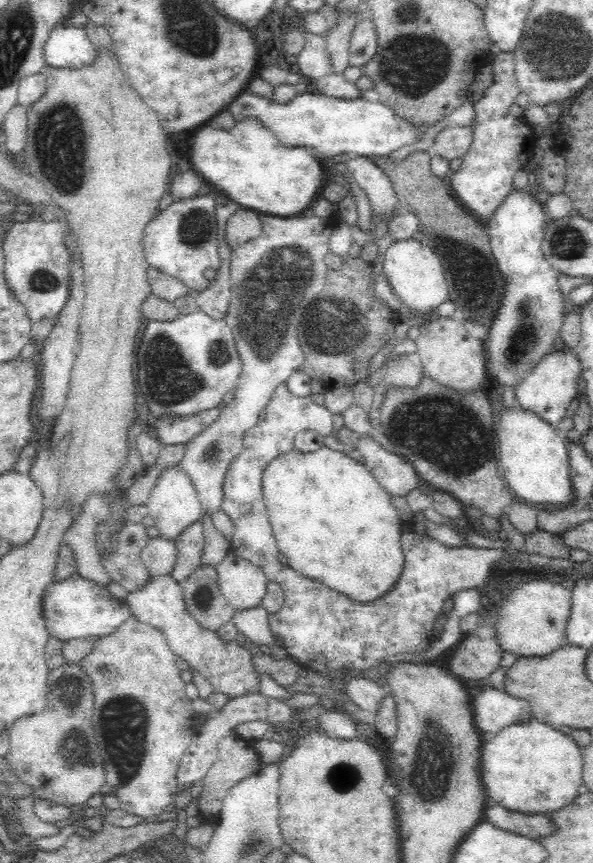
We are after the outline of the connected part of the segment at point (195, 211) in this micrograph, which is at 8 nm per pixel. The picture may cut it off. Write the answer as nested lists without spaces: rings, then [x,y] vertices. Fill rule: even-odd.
[[[214,194],[173,200],[146,225],[142,240],[146,262],[201,293],[210,284],[202,272],[220,266],[218,232]]]

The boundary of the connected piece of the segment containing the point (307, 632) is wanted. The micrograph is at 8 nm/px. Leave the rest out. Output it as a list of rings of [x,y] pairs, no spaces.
[[[280,384],[278,388],[272,393],[271,399],[268,401],[268,404],[265,406],[266,416],[263,420],[259,420],[256,423],[256,426],[252,426],[252,428],[248,429],[245,432],[243,438],[243,449],[240,451],[240,454],[230,462],[230,466],[228,466],[228,472],[226,472],[226,476],[224,476],[224,482],[222,482],[222,502],[220,502],[220,509],[224,510],[224,512],[229,516],[235,526],[235,531],[233,532],[233,539],[231,541],[232,552],[236,553],[238,556],[244,558],[248,562],[255,564],[257,567],[260,567],[265,573],[268,581],[276,582],[280,584],[280,587],[283,589],[285,593],[285,602],[282,608],[278,610],[278,613],[274,613],[269,616],[268,625],[270,626],[270,633],[272,633],[275,642],[277,645],[282,647],[285,651],[285,654],[288,654],[291,657],[292,661],[298,661],[305,668],[310,668],[310,670],[314,670],[314,672],[318,672],[320,676],[326,678],[332,682],[342,681],[344,682],[346,678],[346,674],[348,672],[364,672],[369,671],[371,669],[375,670],[382,664],[383,662],[392,662],[398,654],[402,656],[402,654],[422,654],[422,652],[426,652],[428,648],[430,648],[430,644],[434,641],[435,636],[432,634],[434,632],[434,624],[436,624],[436,618],[440,616],[443,612],[444,602],[448,597],[453,597],[455,593],[458,593],[460,590],[470,590],[470,588],[479,588],[484,586],[485,581],[489,577],[490,566],[500,560],[503,556],[506,555],[506,548],[477,548],[477,547],[450,547],[442,545],[442,543],[428,537],[428,535],[419,534],[415,532],[410,532],[410,530],[402,530],[402,552],[404,553],[404,564],[402,564],[402,573],[398,578],[397,582],[392,586],[392,589],[384,594],[384,597],[376,598],[376,600],[372,600],[372,602],[358,602],[354,601],[346,595],[332,589],[330,587],[325,586],[323,583],[318,582],[318,580],[310,579],[304,577],[302,574],[296,573],[296,571],[290,567],[289,565],[282,564],[282,560],[280,559],[281,552],[279,551],[275,536],[273,535],[273,530],[266,512],[266,505],[264,504],[264,499],[262,496],[262,481],[260,476],[262,476],[262,470],[264,470],[264,466],[268,464],[268,462],[274,460],[276,456],[280,456],[282,453],[290,452],[294,450],[294,439],[295,435],[299,432],[307,431],[307,430],[315,430],[319,432],[322,436],[327,437],[333,434],[332,430],[332,420],[334,420],[334,415],[325,407],[325,405],[320,406],[315,402],[312,402],[310,398],[301,398],[292,394],[286,384]]]

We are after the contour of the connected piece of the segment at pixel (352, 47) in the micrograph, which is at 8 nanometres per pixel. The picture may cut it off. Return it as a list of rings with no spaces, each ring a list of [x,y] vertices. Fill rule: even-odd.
[[[365,15],[354,29],[348,50],[348,64],[362,66],[376,54],[378,37],[374,23],[369,15]]]

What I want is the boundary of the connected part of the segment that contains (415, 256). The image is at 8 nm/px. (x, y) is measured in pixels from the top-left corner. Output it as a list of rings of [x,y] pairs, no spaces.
[[[416,239],[393,242],[385,252],[382,274],[396,299],[415,315],[424,315],[450,297],[445,272],[436,253]]]

